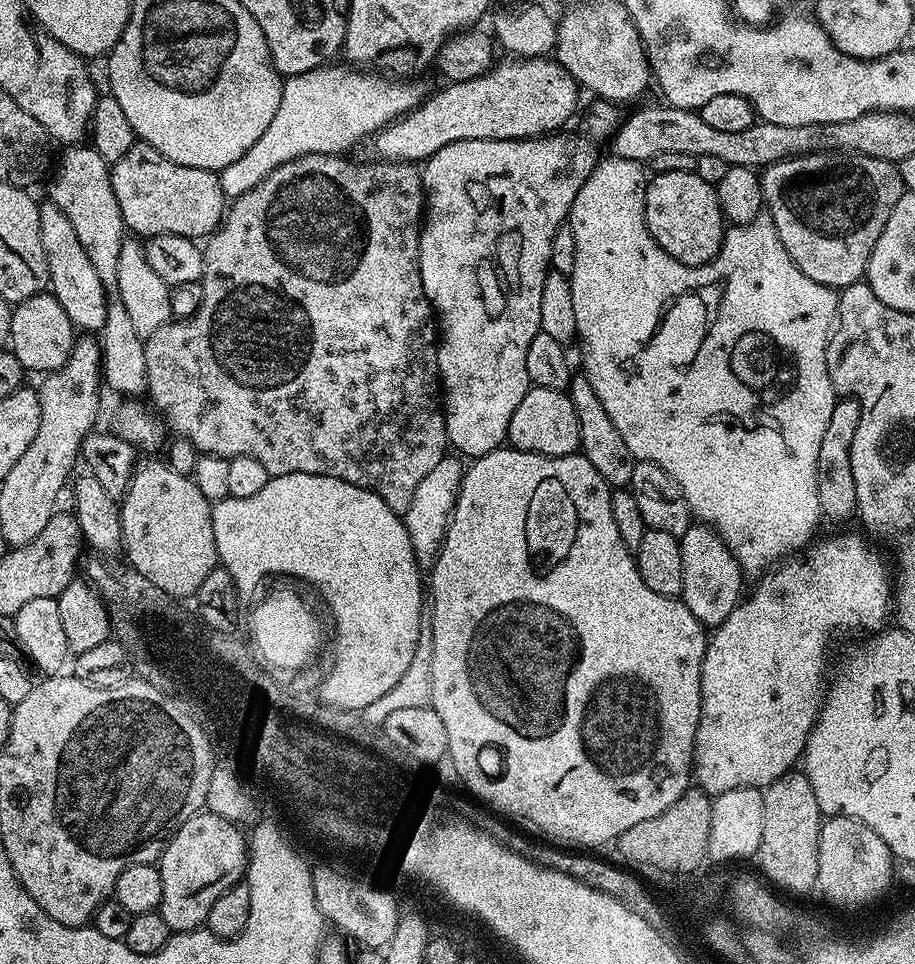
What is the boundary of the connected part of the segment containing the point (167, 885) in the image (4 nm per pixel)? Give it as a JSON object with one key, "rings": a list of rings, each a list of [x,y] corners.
{"rings":[[[201,810],[188,819],[172,835],[158,867],[162,874],[160,917],[173,933],[193,931],[207,921],[210,906],[218,902],[218,894],[245,879],[248,866],[248,846],[241,829],[226,818]]]}

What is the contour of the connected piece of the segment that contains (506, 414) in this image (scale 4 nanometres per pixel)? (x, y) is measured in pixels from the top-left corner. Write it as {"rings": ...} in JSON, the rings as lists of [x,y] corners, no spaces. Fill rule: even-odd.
{"rings":[[[560,134],[549,138],[529,138],[526,140],[463,140],[450,146],[442,146],[429,160],[422,164],[422,183],[426,197],[426,207],[422,213],[420,229],[420,273],[426,298],[432,304],[435,319],[438,321],[438,362],[440,363],[440,383],[442,385],[442,407],[444,410],[444,429],[448,435],[449,445],[461,457],[475,458],[485,456],[487,452],[501,447],[507,441],[510,418],[518,410],[518,402],[526,398],[530,387],[526,370],[526,350],[530,342],[540,333],[542,318],[542,282],[552,263],[552,239],[558,226],[565,223],[568,211],[572,209],[578,190],[590,178],[598,163],[596,148],[590,141],[580,136],[560,137]]]}

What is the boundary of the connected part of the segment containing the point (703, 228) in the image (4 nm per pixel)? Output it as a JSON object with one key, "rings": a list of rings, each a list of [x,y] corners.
{"rings":[[[658,172],[647,181],[644,190],[644,221],[658,246],[678,262],[686,266],[702,266],[720,255],[724,241],[726,221],[716,197],[714,185],[702,182],[694,172]]]}

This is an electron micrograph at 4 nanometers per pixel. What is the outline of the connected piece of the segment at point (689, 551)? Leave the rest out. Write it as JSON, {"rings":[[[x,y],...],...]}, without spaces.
{"rings":[[[699,522],[689,523],[686,534],[678,537],[682,550],[682,590],[684,605],[705,626],[715,626],[725,620],[742,599],[740,564],[714,528]]]}

